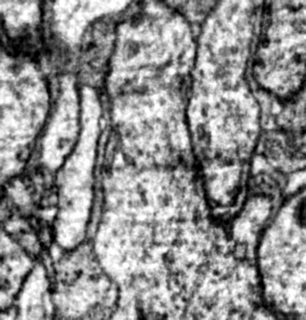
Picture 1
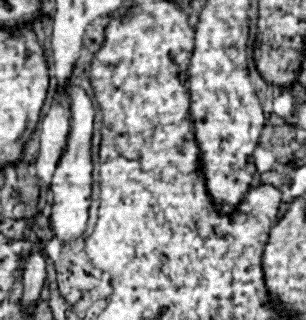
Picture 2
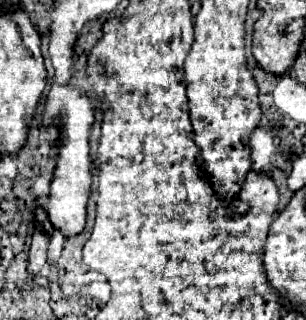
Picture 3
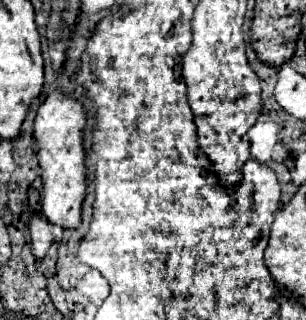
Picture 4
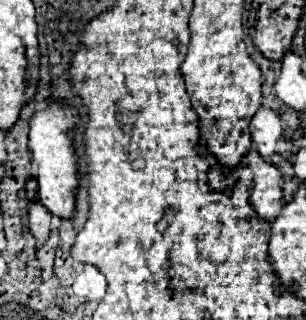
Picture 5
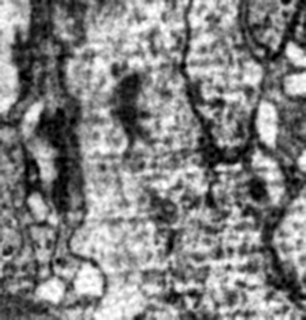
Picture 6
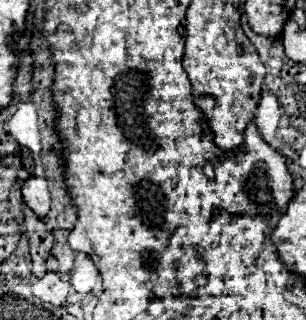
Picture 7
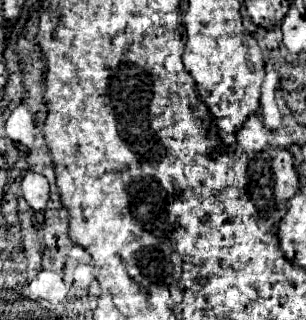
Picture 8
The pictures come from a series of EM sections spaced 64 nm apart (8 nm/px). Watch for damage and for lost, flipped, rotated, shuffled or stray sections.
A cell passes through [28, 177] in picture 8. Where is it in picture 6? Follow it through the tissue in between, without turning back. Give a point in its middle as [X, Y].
[38, 205]

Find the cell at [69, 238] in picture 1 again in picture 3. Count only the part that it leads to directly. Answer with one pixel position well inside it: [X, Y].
[67, 107]

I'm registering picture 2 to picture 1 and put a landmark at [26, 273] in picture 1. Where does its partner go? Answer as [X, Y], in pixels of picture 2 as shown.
[23, 276]

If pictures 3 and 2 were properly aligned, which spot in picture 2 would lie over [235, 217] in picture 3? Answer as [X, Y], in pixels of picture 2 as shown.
[236, 217]

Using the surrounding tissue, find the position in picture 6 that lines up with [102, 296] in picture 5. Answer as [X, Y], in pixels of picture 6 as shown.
[102, 296]

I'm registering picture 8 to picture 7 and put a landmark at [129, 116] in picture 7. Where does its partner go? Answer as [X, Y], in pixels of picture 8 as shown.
[129, 116]

